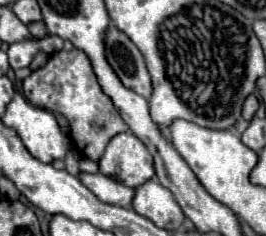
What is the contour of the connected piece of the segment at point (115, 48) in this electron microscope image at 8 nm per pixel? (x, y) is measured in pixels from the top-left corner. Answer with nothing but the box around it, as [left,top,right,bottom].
[105,25,153,99]

